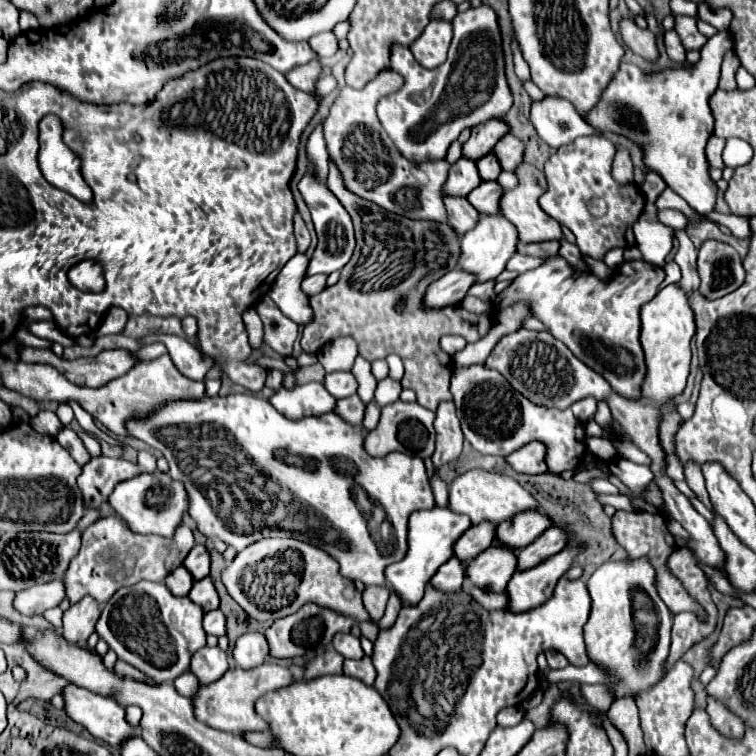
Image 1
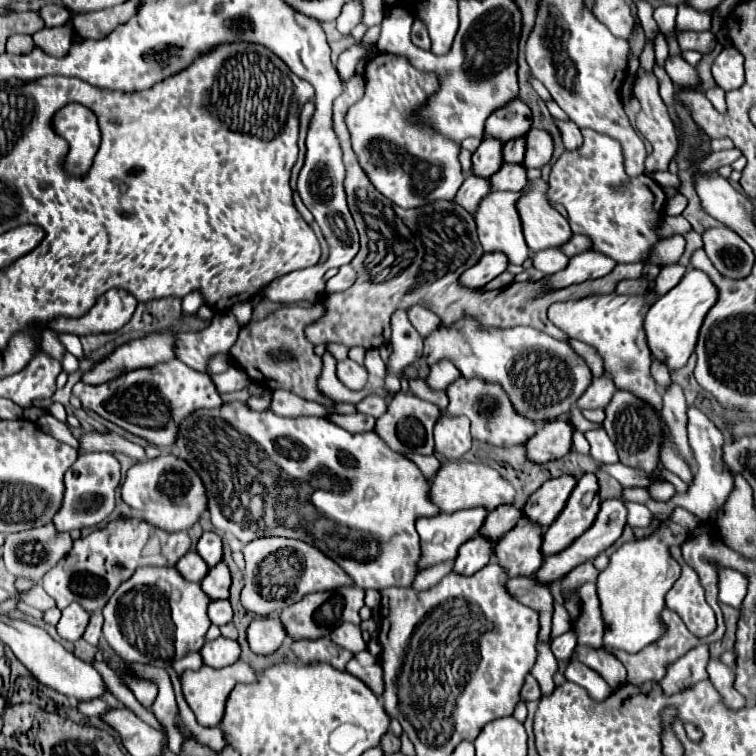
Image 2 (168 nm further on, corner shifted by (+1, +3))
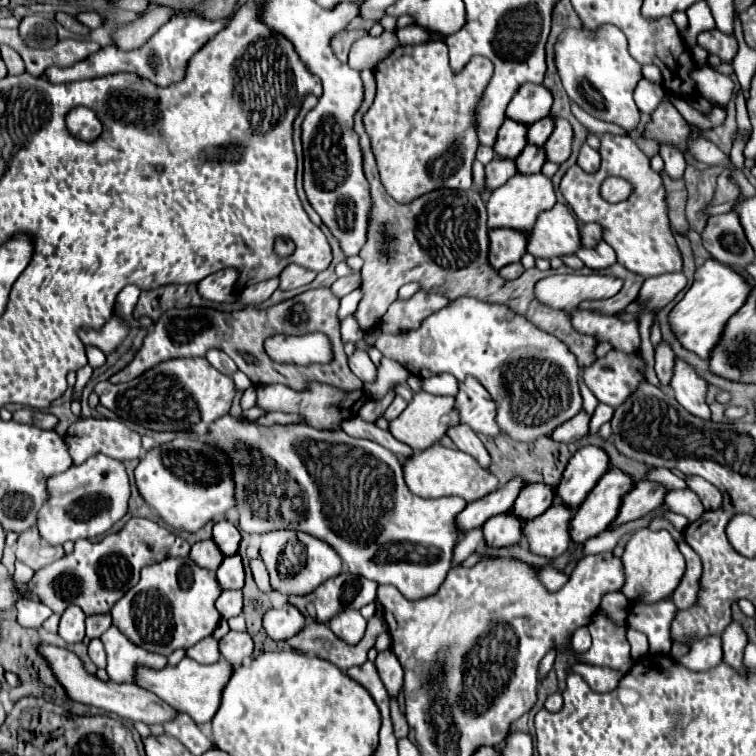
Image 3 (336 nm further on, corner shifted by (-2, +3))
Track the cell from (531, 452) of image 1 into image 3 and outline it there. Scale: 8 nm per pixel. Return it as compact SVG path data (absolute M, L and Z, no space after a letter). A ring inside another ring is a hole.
M581 411L581 415L569 419L569 421L563 423L561 427L557 427L551 437L553 437L555 441L561 441L561 443L573 443L573 441L581 439L583 435L587 435L589 421L591 421L591 415L585 413L585 411Z

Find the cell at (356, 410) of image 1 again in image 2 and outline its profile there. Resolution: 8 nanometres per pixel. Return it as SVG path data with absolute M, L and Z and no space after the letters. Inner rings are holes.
M366 395L360 403L356 403L356 411L358 413L364 413L364 415L372 415L372 417L380 417L384 411L388 409L386 405L386 399L380 397L380 395Z

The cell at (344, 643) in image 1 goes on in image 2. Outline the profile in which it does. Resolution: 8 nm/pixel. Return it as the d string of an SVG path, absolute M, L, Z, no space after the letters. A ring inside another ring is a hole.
M342 623L340 627L336 627L332 631L332 641L352 653L360 653L366 649L366 643L362 639L362 631L358 625L352 625L352 623Z

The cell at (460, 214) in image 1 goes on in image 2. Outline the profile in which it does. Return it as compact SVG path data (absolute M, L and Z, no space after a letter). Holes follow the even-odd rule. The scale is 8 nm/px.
M470 175L462 187L458 189L458 195L454 197L454 201L462 207L466 207L466 211L470 211L472 215L476 213L482 197L486 197L490 191L490 181L488 179L482 179L482 177L474 177Z

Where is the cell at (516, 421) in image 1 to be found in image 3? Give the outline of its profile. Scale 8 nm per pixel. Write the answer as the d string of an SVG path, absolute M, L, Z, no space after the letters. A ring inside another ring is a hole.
M467 377L459 385L455 407L461 413L461 421L469 425L475 433L499 433L499 427L495 423L495 401L475 377Z

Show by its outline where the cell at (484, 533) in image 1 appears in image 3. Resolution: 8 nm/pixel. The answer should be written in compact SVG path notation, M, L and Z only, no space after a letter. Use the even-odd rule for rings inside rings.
M529 483L521 489L511 513L529 521L545 513L545 509L551 507L553 499L555 499L555 487L545 485L545 483Z

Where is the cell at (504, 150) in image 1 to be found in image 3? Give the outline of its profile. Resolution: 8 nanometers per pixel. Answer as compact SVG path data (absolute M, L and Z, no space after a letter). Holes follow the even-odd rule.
M557 119L555 129L551 137L545 143L547 151L547 161L553 163L565 163L571 155L571 145L573 145L573 129L567 119Z

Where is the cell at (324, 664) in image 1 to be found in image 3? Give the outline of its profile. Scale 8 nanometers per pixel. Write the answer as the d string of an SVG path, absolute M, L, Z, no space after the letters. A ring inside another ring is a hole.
M377 611L367 621L365 635L357 645L349 645L343 639L339 639L337 635L333 635L329 625L313 623L313 621L309 621L297 635L287 639L287 643L297 651L313 653L319 659L325 659L325 661L337 665L341 671L347 671L347 669L363 665L367 661L367 651L375 645L377 635L383 631L387 631L385 619L383 619L383 613Z

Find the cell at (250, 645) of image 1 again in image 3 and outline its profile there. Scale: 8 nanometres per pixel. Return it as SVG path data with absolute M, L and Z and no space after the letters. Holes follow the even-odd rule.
M285 603L281 609L267 611L265 619L263 619L263 627L265 627L267 635L275 641L297 635L297 631L301 631L303 625L305 625L305 617L301 615L301 611L297 611L297 607L289 605L289 603Z

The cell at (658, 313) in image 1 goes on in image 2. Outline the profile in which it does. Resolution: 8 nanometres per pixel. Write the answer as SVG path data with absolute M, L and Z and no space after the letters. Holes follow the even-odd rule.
M692 269L680 279L680 283L674 289L670 289L666 295L658 297L650 305L644 319L648 347L652 351L652 357L658 363L664 363L668 371L678 371L688 363L688 357L696 347L696 339L698 339L700 325L704 321L704 315L716 303L716 297L718 297L716 287L706 277L706 273Z

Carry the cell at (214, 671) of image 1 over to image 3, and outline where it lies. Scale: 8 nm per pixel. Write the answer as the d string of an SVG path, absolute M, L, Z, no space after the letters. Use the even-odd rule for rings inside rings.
M229 631L221 641L219 641L219 649L221 649L221 655L231 663L231 665L237 665L241 663L245 657L251 657L253 653L253 639L247 631L239 633L239 631Z

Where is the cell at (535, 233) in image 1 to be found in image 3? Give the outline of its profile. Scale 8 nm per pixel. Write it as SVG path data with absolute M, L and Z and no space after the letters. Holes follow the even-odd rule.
M557 202L551 211L539 215L527 243L527 251L533 257L565 257L577 253L579 249L579 223L567 205Z

